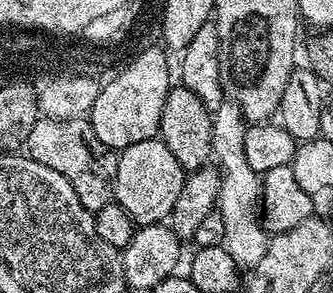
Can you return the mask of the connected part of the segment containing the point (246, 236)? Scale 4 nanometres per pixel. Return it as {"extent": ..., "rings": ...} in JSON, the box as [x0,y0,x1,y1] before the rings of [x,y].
{"extent":[212,101,270,269],"rings":[[[226,101],[212,112],[212,158],[215,160],[217,170],[221,172],[215,210],[223,217],[223,246],[239,268],[251,269],[259,265],[259,261],[263,261],[263,253],[267,253],[270,241],[261,217],[262,176],[258,175],[255,169],[251,169],[251,165],[247,165],[247,157],[243,154],[243,137],[247,124],[239,105]]]}

